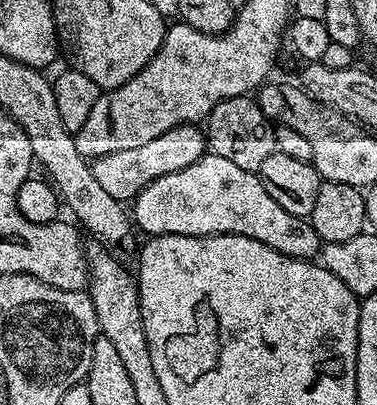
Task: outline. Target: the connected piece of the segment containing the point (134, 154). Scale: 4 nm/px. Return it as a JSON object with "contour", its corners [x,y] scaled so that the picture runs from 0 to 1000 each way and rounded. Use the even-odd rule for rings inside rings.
{"contour":[[[480,306],[424,331],[424,341],[403,341],[403,351],[390,351],[382,360],[308,370],[308,380],[257,388],[239,405],[239,417],[244,430],[255,430],[255,449],[265,449],[268,464],[297,479],[297,489],[316,499],[345,499],[406,444],[435,440],[435,430],[456,430],[467,420],[488,420],[488,410],[509,410],[509,400],[549,383],[549,375],[544,323],[525,306]]]}

